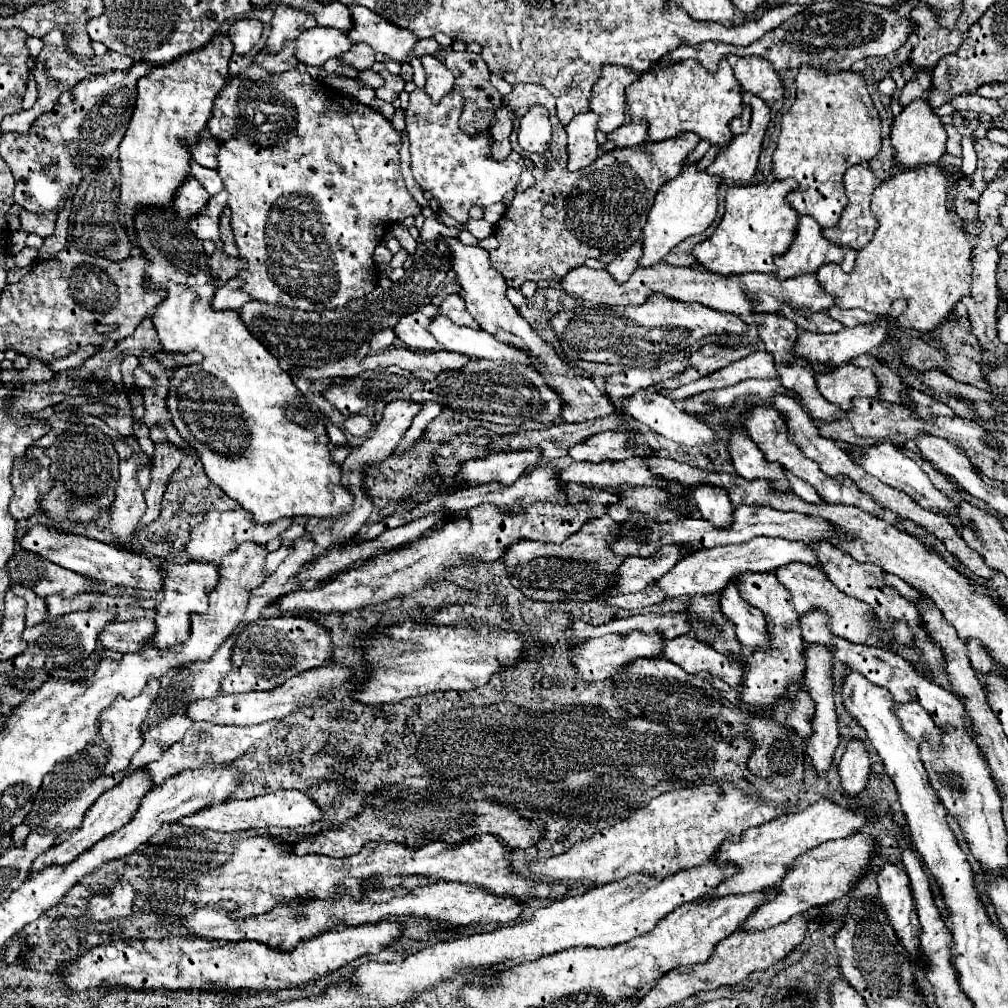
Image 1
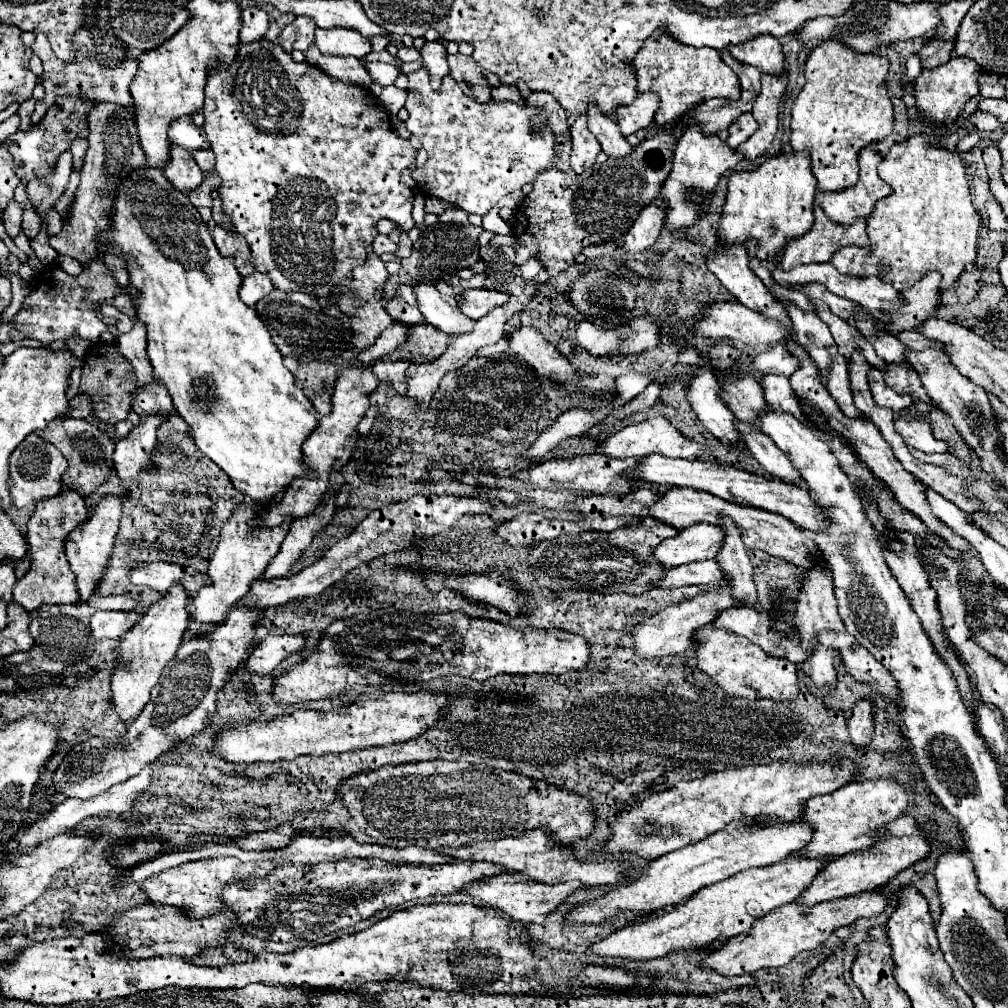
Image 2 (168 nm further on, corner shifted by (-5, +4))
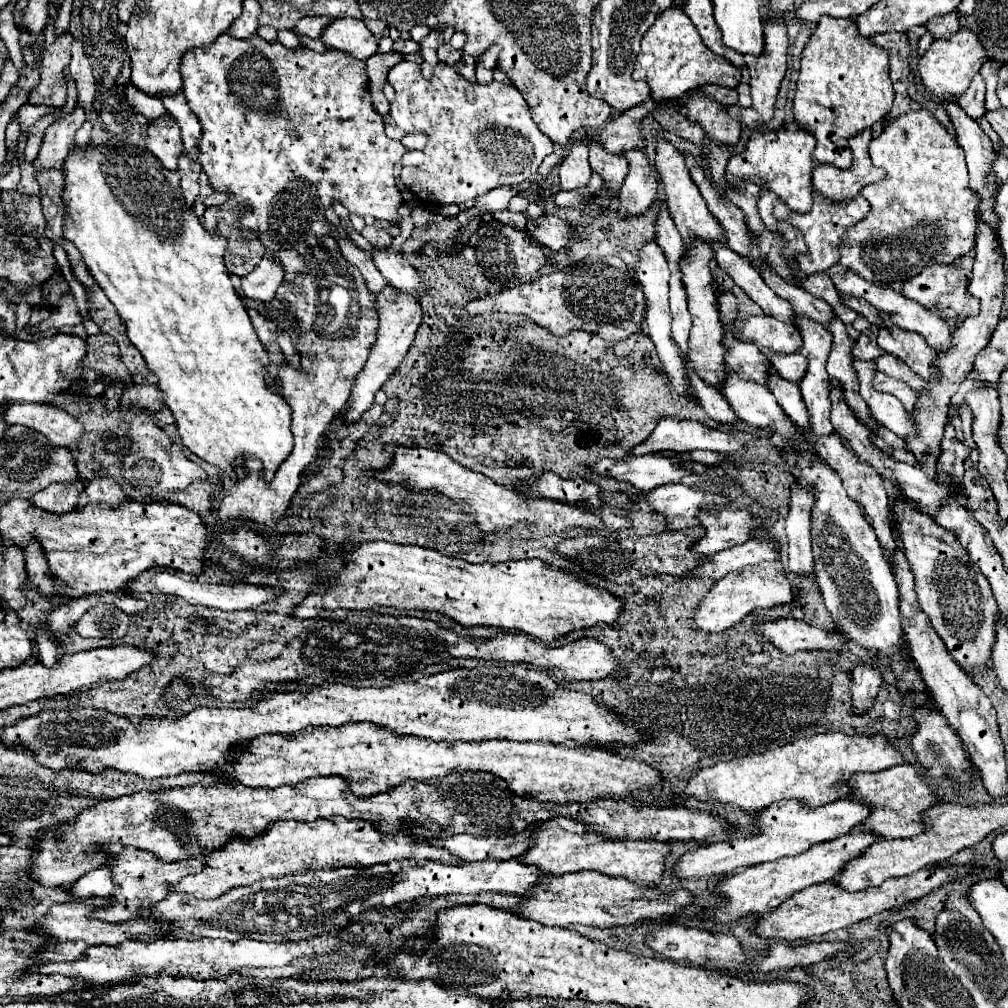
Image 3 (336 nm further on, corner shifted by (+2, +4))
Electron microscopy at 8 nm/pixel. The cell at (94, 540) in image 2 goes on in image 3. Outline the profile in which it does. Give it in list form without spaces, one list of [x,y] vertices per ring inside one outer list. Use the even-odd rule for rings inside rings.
[[[109,476],[93,478],[85,486],[83,492],[85,492],[85,496],[87,496],[89,502],[105,502],[105,504],[117,506],[117,504],[121,504],[121,502],[127,500],[121,484],[115,478],[109,478]]]

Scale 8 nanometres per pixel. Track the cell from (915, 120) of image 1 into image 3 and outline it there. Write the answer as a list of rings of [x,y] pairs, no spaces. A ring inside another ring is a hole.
[[[961,28],[959,32],[955,32],[951,38],[941,38],[941,40],[933,40],[933,44],[929,46],[929,50],[923,54],[923,58],[919,60],[919,74],[923,78],[923,84],[943,96],[955,96],[959,98],[971,78],[981,70],[981,66],[987,62],[987,52],[983,48],[983,44],[977,40],[977,36],[973,34],[973,30],[969,28]]]

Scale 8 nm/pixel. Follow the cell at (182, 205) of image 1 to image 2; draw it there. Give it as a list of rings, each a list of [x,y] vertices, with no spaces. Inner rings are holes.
[[[172,146],[170,164],[164,168],[164,174],[168,176],[170,184],[174,188],[180,188],[180,192],[184,194],[196,190],[204,180],[204,174],[194,162],[192,154],[184,152],[180,146]]]

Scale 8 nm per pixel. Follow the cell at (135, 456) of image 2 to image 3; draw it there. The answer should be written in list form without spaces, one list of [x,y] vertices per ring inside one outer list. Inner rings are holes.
[[[141,382],[141,384],[133,384],[129,388],[125,388],[123,396],[121,396],[121,404],[123,404],[123,410],[131,404],[127,400],[133,400],[135,404],[139,404],[141,408],[147,408],[147,410],[161,410],[161,402],[163,402],[163,394],[159,388],[155,388],[155,384],[149,384],[149,382]]]

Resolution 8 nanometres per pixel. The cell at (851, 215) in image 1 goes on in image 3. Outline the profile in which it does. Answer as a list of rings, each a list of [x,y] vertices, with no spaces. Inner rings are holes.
[[[865,128],[865,132],[853,136],[853,166],[847,170],[833,168],[831,164],[815,164],[815,190],[829,200],[845,200],[857,196],[863,186],[883,180],[885,170],[873,166],[869,160],[867,148],[871,138],[871,128]]]

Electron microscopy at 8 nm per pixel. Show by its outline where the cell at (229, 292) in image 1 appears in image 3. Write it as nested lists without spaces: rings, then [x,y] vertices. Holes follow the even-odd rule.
[[[265,254],[261,262],[255,266],[255,270],[241,278],[241,292],[245,298],[267,302],[275,298],[275,290],[281,286],[281,282],[283,282],[281,262]]]

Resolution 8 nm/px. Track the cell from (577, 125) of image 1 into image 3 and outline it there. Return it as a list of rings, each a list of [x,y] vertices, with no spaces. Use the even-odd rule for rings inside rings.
[[[575,142],[569,146],[569,154],[565,156],[563,164],[559,166],[559,186],[561,190],[577,190],[585,188],[591,180],[589,168],[589,154],[583,142]]]

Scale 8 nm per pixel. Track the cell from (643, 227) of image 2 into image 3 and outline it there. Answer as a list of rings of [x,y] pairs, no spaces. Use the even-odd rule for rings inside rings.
[[[635,148],[629,152],[621,152],[623,158],[629,162],[629,174],[623,180],[619,192],[619,214],[625,216],[639,216],[649,210],[659,194],[659,182],[653,176],[651,164],[643,150]]]

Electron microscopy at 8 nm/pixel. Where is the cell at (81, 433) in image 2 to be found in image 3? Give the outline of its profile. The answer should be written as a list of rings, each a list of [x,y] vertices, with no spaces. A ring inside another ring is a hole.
[[[9,404],[5,408],[7,424],[23,424],[45,434],[53,446],[71,446],[81,440],[83,426],[67,412],[45,404]]]

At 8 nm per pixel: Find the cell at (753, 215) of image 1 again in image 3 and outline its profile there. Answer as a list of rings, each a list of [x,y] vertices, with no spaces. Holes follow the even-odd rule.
[[[787,128],[771,132],[753,130],[745,150],[729,158],[725,176],[731,184],[739,180],[749,180],[759,186],[767,184],[767,188],[773,190],[793,212],[805,214],[811,208],[811,196],[813,196],[813,184],[811,184],[813,150],[815,150],[815,138],[811,132],[803,128],[797,128],[795,132]]]

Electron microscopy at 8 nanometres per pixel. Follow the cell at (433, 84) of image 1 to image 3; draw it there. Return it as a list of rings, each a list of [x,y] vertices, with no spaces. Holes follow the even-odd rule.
[[[431,30],[431,34],[427,38],[421,40],[421,56],[423,56],[423,64],[421,64],[421,72],[425,78],[431,78],[437,60],[437,46],[443,42],[443,32],[441,30]]]

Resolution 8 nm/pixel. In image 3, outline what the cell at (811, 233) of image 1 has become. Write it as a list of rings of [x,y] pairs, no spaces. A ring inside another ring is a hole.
[[[813,194],[813,208],[807,214],[797,214],[797,212],[789,212],[789,208],[785,208],[783,200],[775,202],[775,210],[773,210],[775,218],[779,220],[787,220],[793,226],[797,226],[807,242],[809,252],[801,254],[797,258],[799,270],[805,274],[813,274],[813,272],[827,272],[829,268],[833,268],[839,262],[839,246],[841,246],[841,236],[843,232],[853,226],[855,222],[859,222],[861,218],[865,218],[869,214],[869,202],[861,196],[855,196],[853,200],[845,200],[845,204],[825,204],[825,200],[821,200],[821,196]]]

